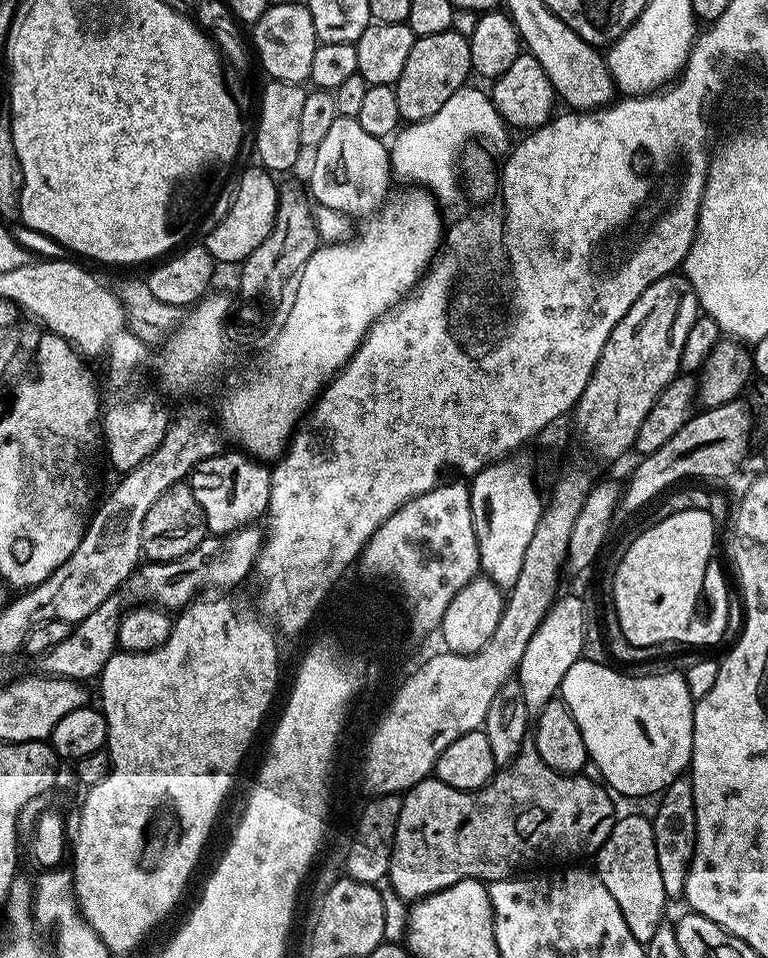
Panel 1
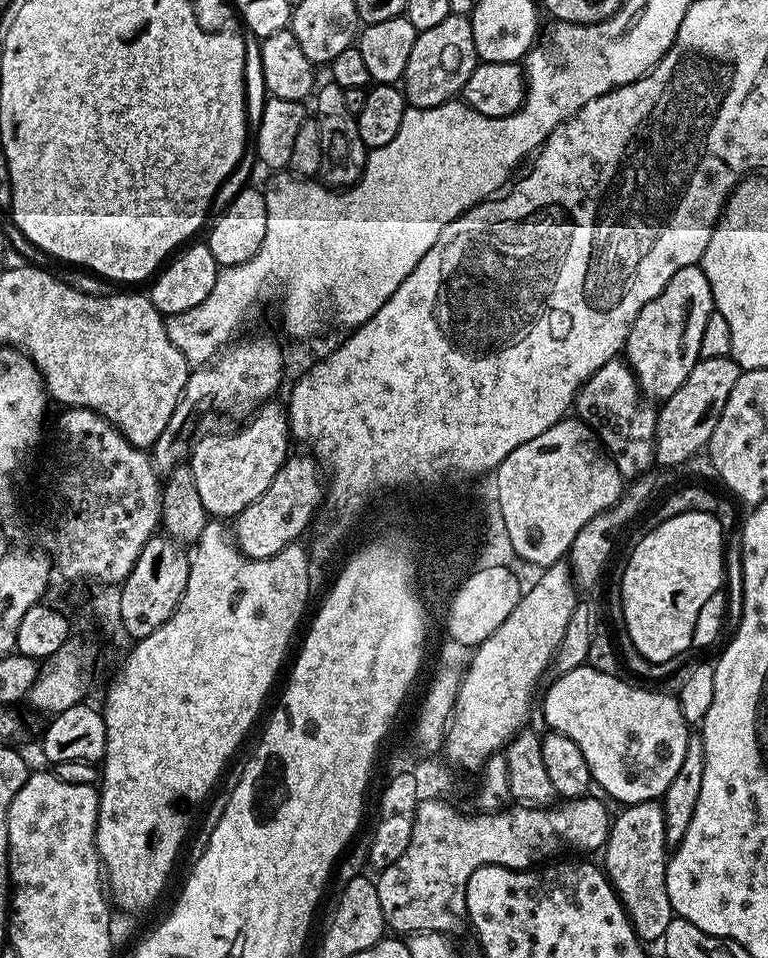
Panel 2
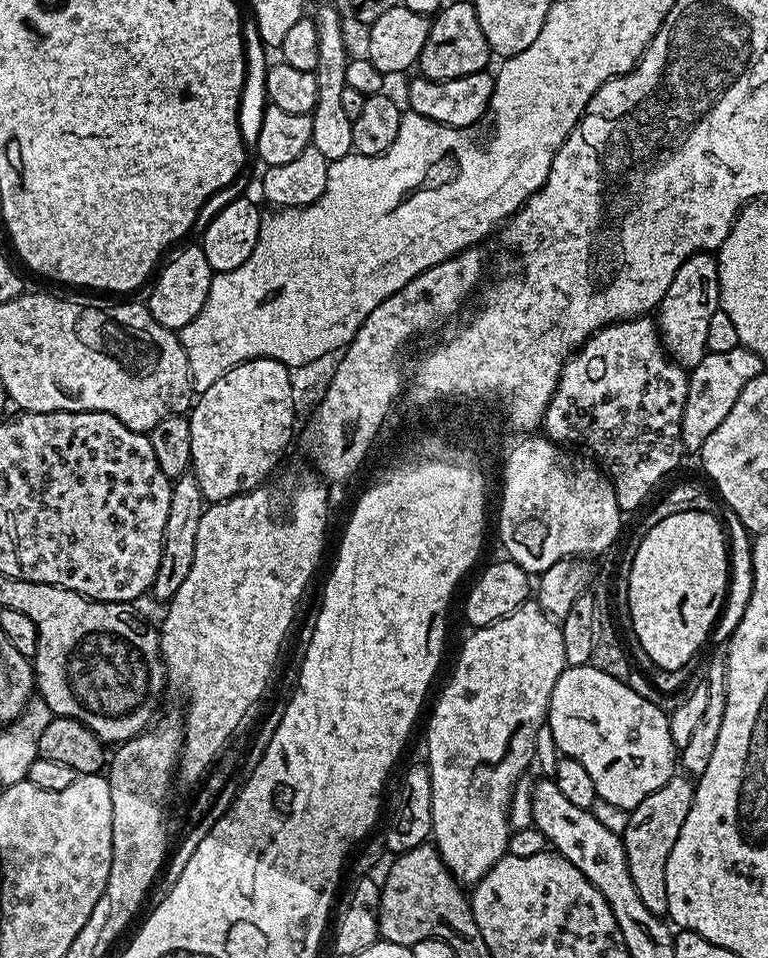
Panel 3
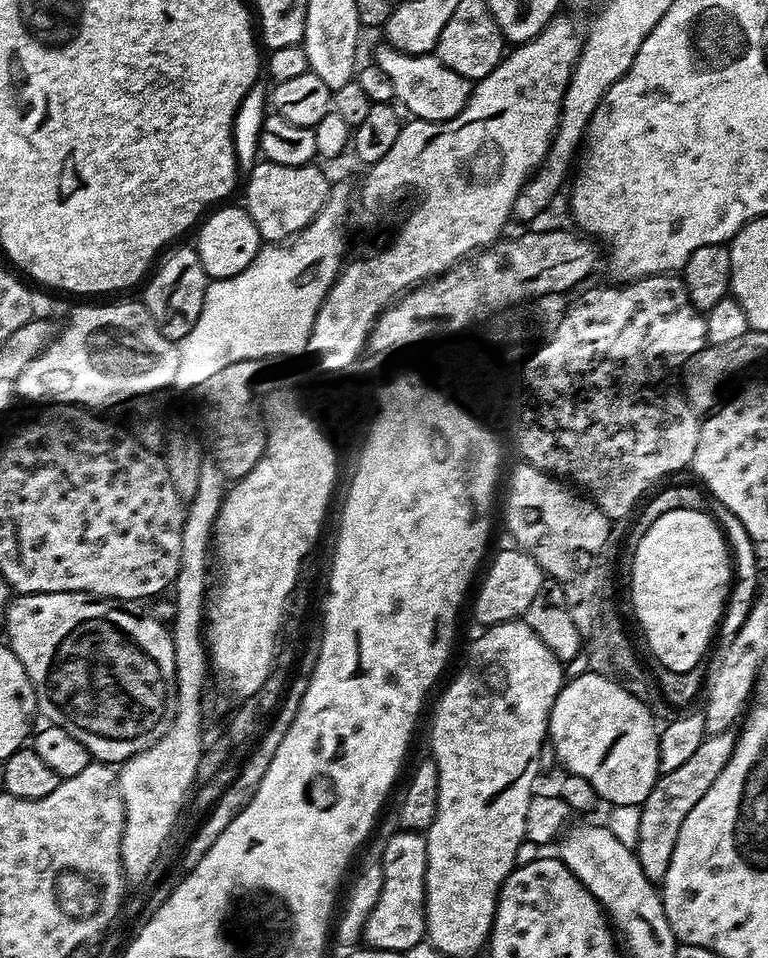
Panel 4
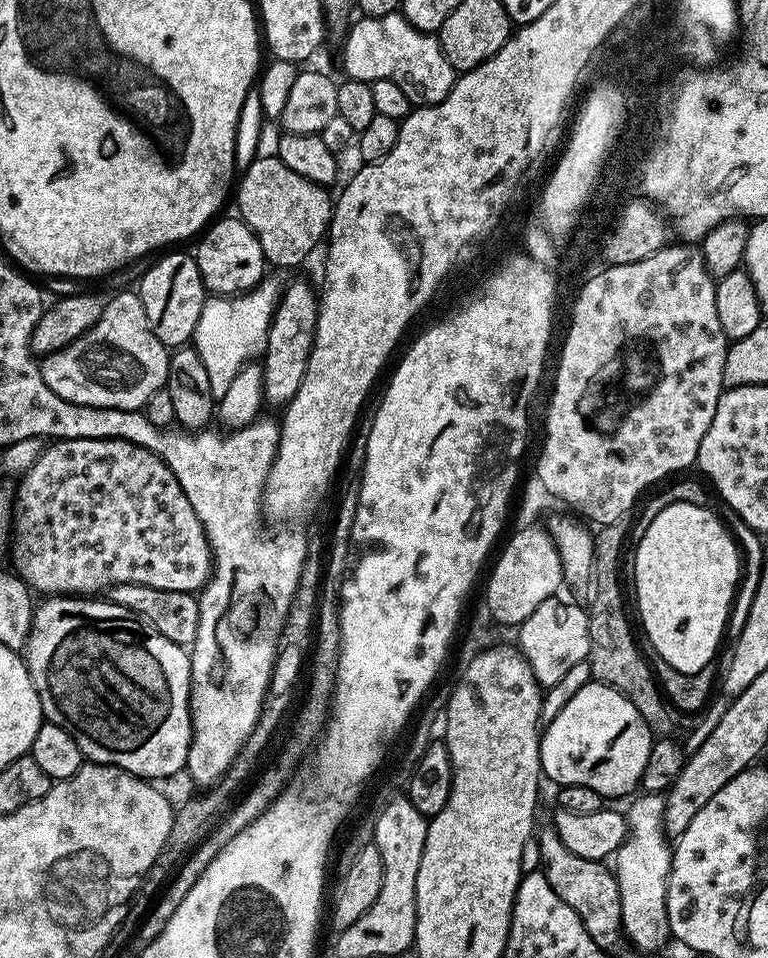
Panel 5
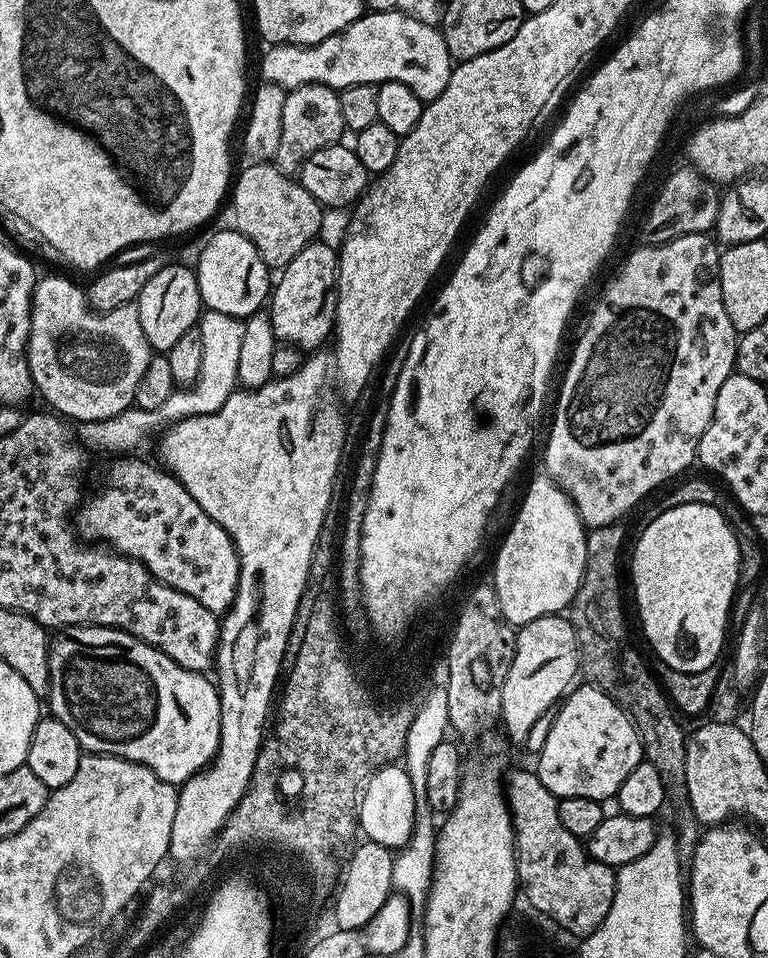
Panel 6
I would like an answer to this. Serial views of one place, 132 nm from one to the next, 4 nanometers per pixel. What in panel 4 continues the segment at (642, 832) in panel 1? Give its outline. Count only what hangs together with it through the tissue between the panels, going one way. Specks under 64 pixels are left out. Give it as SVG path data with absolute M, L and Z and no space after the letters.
M731 731L707 735L702 746L694 750L694 755L683 766L663 773L657 779L640 810L638 842L634 849L646 878L653 882L664 881L666 870L670 870L670 854L674 854L674 842L678 842L678 830L682 830L686 814L690 814L690 810L694 810L694 806L702 799L702 794L714 786L714 778L722 774L722 766L726 766L735 745L736 736Z

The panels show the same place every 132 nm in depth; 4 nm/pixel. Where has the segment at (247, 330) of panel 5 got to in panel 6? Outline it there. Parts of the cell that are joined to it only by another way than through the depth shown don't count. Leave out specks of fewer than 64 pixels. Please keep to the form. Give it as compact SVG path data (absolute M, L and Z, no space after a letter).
M205 311L198 321L200 330L200 341L202 342L202 374L192 385L185 387L184 412L190 416L201 416L216 412L230 398L232 392L237 391L238 383L236 374L238 372L238 350L241 349L242 332L245 321L239 316L222 314L221 312Z

